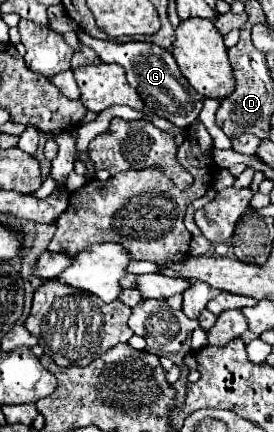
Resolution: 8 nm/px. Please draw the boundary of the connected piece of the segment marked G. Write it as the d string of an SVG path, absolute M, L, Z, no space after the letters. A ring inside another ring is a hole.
M80 29L76 31L76 34L80 39L80 43L94 49L96 55L104 63L118 63L118 65L124 67L130 85L140 93L144 105L154 109L158 117L164 117L164 119L172 121L176 127L182 127L182 129L186 129L188 125L192 125L198 119L198 113L200 113L200 109L204 105L204 97L200 93L196 93L194 87L190 87L186 77L180 73L180 67L176 65L172 53L168 53L166 49L160 49L160 47L156 47L152 43L138 43L138 41L112 43L112 41L94 39L94 37L86 35ZM182 91L188 93L190 99L178 99L178 97L182 97Z

